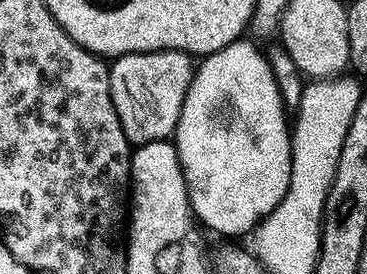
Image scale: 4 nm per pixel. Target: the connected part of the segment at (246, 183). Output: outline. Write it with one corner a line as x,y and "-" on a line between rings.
244,42
231,43
199,60
174,132
174,146
180,158
184,184
188,186
192,214
201,224
209,223
220,235
244,235
248,230
249,234
259,227
282,197
286,197
290,185
292,136
289,120
288,123
284,120
280,87
271,65
252,44

